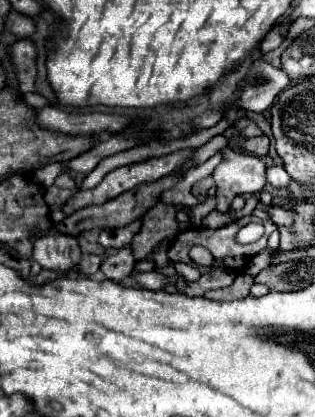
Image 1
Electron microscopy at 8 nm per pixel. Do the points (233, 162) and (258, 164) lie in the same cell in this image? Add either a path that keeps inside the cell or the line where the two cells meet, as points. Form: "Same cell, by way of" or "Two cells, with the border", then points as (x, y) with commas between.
Same cell, by way of (246, 162)

